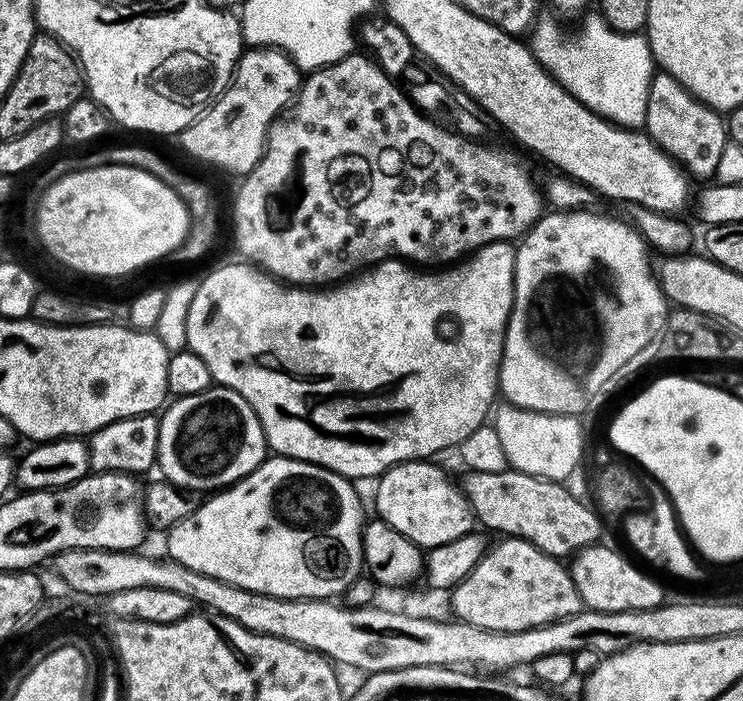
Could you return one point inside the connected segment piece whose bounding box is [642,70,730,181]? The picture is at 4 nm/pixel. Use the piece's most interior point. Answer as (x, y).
(693, 134)

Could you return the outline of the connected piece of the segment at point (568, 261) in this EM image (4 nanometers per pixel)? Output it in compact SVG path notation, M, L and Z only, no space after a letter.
M559 210L549 211L547 214L540 217L537 220L535 226L526 233L526 235L519 241L518 247L516 248L516 269L512 275L512 313L508 319L508 325L504 331L504 353L500 359L500 375L498 377L498 388L502 393L502 396L505 396L507 403L514 408L525 408L531 412L552 412L556 416L575 416L579 417L580 412L584 412L592 403L596 400L596 395L639 354L643 348L647 349L651 345L652 341L660 335L660 332L664 328L664 324L668 320L668 313L670 311L669 301L666 299L663 290L660 288L660 282L657 276L657 273L654 271L654 264L651 264L648 261L648 252L650 253L649 245L646 243L643 236L636 231L635 227L631 223L628 224L624 220L615 220L612 216L603 216L600 213L600 210L585 210L583 212L562 212Z

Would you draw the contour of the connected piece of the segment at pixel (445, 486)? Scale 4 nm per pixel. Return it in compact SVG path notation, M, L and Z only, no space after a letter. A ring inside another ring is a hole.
M427 459L423 460L405 460L402 464L395 464L389 468L383 476L375 481L376 484L376 512L375 515L394 529L398 534L402 534L411 540L413 544L424 550L437 548L439 544L449 544L460 536L467 536L473 531L474 517L472 507L468 505L468 499L465 498L463 491L456 488L448 481L448 476Z

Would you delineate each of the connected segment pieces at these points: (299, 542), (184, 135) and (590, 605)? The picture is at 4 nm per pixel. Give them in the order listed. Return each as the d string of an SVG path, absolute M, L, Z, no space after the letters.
M269 455L250 474L243 476L237 484L229 484L227 488L209 495L208 500L197 503L196 508L182 522L178 522L173 528L167 529L168 552L173 561L181 564L182 567L196 571L200 575L209 576L212 579L220 580L246 591L262 592L268 596L279 597L282 600L322 600L331 601L332 596L340 596L356 579L360 572L365 571L364 566L364 525L366 515L364 508L360 505L360 500L356 497L353 481L346 476L340 476L337 472L332 472L328 468L323 468L317 464L312 464L308 460L295 460L289 456Z
M249 47L241 51L236 69L232 71L232 81L222 95L217 96L193 124L179 133L178 140L194 159L213 164L224 172L233 172L236 178L243 178L262 158L270 126L292 103L301 83L301 69L280 49Z
M598 547L581 548L570 560L572 581L585 609L595 612L638 612L656 610L664 604L664 588L654 577L639 572L626 557L619 556L614 549Z

